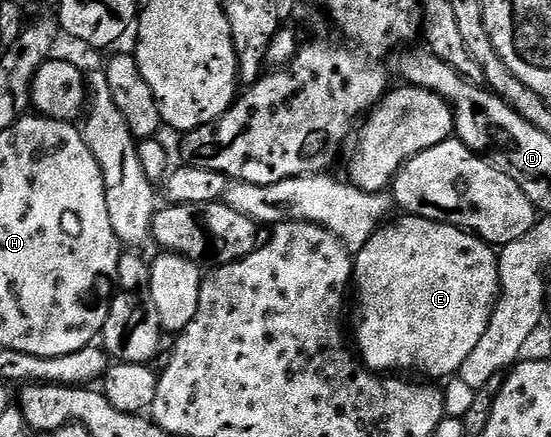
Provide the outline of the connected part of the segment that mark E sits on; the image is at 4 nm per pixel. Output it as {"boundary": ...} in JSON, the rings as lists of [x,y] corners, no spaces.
{"boundary":[[[402,217],[399,223],[387,222],[379,227],[378,232],[364,246],[357,248],[354,261],[353,286],[358,291],[358,328],[352,331],[356,340],[356,351],[363,363],[375,373],[410,373],[406,371],[418,370],[422,377],[429,377],[431,380],[449,380],[457,376],[458,371],[468,361],[472,349],[484,337],[484,329],[488,329],[488,321],[494,312],[494,306],[498,304],[500,288],[498,286],[498,257],[499,252],[477,235],[472,235],[461,227],[453,227],[450,223],[437,223],[431,219],[420,219],[417,217]]]}

